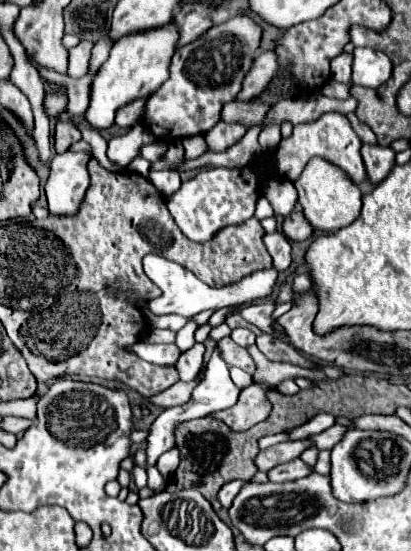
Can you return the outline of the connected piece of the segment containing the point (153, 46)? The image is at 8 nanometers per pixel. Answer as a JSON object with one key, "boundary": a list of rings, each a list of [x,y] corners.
{"boundary":[[[167,23],[163,27],[155,27],[149,31],[135,31],[133,35],[123,35],[113,45],[109,59],[99,67],[95,75],[91,101],[85,111],[87,123],[91,123],[95,129],[105,129],[113,125],[115,111],[119,107],[137,97],[155,93],[157,87],[161,87],[169,79],[169,63],[175,53],[177,39],[179,31],[175,23]]]}

